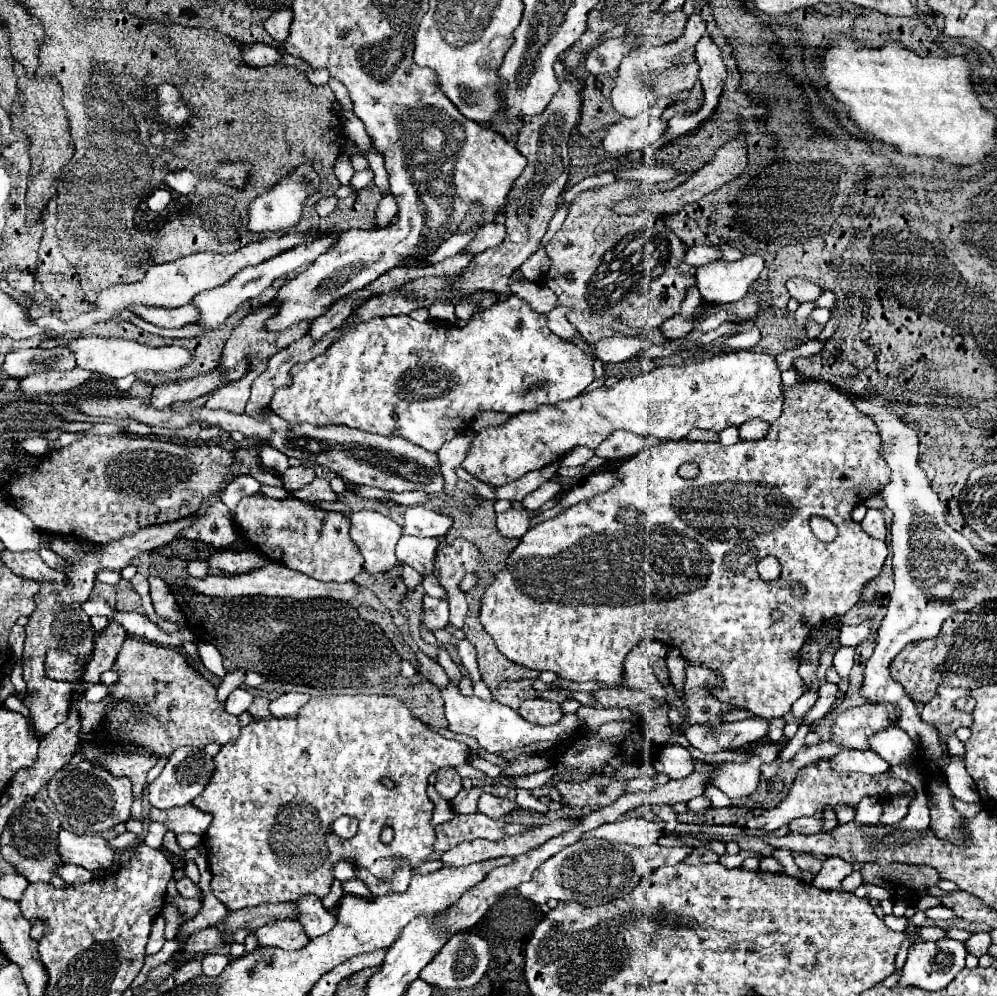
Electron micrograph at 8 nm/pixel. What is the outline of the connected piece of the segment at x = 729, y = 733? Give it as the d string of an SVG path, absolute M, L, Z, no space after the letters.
M750 718L732 724L692 724L686 728L686 740L704 754L722 750L740 750L746 744L758 742L768 732L768 720Z

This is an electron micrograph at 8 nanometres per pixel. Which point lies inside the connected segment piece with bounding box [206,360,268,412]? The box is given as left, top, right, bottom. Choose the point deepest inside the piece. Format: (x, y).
(233, 396)

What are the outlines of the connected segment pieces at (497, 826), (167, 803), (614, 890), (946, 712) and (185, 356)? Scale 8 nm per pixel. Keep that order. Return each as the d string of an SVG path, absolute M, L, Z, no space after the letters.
M480 812L458 814L456 820L450 820L450 822L436 826L434 850L446 852L446 850L454 848L456 844L470 842L470 840L476 840L476 838L502 840L502 838L506 838L504 826L506 826L504 818L488 818Z
M182 746L172 752L168 758L168 764L160 772L160 776L148 786L148 802L154 808L174 808L174 806L186 806L192 804L196 796L204 790L212 776L212 756L208 756L202 748Z
M580 840L576 844L570 844L562 848L558 854L548 858L544 864L540 864L530 882L524 882L518 886L520 896L536 902L546 904L550 898L562 900L562 902L578 902L582 906L600 906L608 904L620 896L626 896L642 878L650 876L656 868L664 864L678 864L682 862L692 848L666 848L666 846L630 846L620 842L608 842L608 840Z
M940 686L936 696L924 706L922 720L928 724L934 724L940 730L942 738L946 740L960 726L972 724L970 714L954 708L954 700L968 696L968 694L970 694L970 690L966 690L966 688L944 688L944 686Z
M78 336L70 340L60 342L62 348L70 350L74 354L76 366L104 374L108 378L124 378L128 374L138 374L144 370L152 370L156 374L170 374L172 370L180 370L180 366L192 362L192 356L188 350L178 346L164 346L164 348L150 348L144 344L138 344L134 340L124 338L106 338L106 336Z

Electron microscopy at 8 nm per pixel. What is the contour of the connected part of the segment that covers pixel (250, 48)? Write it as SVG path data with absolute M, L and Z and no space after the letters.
M256 42L256 44L240 44L242 52L242 62L248 66L274 66L276 60L280 58L278 50L274 46Z

